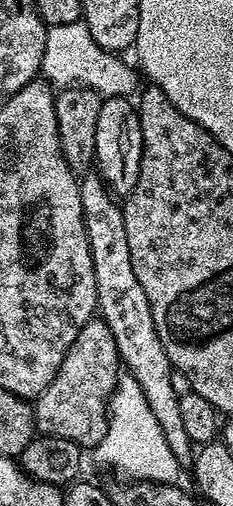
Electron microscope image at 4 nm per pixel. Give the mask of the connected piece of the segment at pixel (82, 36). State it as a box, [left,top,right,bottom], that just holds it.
[42,21,136,97]

